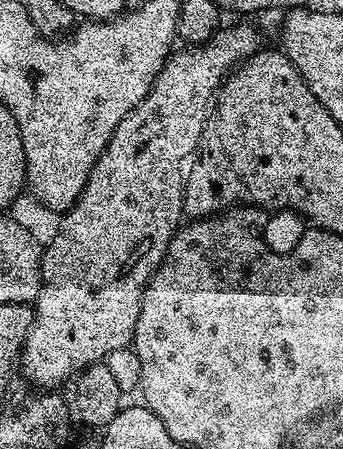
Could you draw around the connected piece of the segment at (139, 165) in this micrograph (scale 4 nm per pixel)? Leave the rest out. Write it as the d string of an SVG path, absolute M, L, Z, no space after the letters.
M237 22L241 23L227 28L226 31L225 28L219 29L205 43L189 45L181 49L185 51L179 52L180 50L178 50L176 53L170 54L169 60L163 65L163 69L155 81L155 85L151 85L147 97L143 97L143 101L139 101L139 105L135 105L135 109L131 109L131 113L127 113L127 117L123 117L123 121L119 121L119 125L107 145L107 149L99 157L95 169L91 169L91 177L87 181L83 193L78 197L76 203L68 211L64 212L60 231L44 248L41 257L41 288L38 289L35 306L33 307L33 324L27 333L24 345L21 347L21 358L19 360L20 374L22 371L37 386L34 388L57 389L60 383L65 383L70 378L69 383L74 376L84 371L86 367L91 366L93 363L105 361L115 350L128 348L132 344L135 321L139 321L141 298L145 292L145 286L149 284L149 278L152 277L159 264L164 261L169 242L173 240L173 232L183 219L183 167L181 171L181 159L187 158L189 154L190 158L198 150L201 142L201 130L205 128L211 100L220 91L221 84L229 78L234 68L244 63L246 59L250 59L262 46L261 39L257 36L255 28L248 27L245 24L248 22Z

